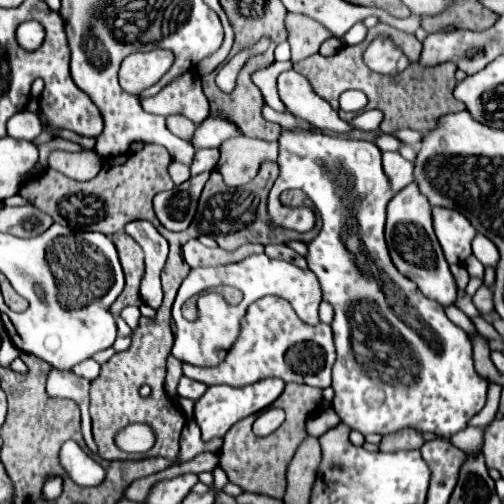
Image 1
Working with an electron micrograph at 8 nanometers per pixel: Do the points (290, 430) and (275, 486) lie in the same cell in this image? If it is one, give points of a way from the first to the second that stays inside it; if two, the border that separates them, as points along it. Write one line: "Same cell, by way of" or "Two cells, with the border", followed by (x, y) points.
Same cell, by way of (275, 468)

